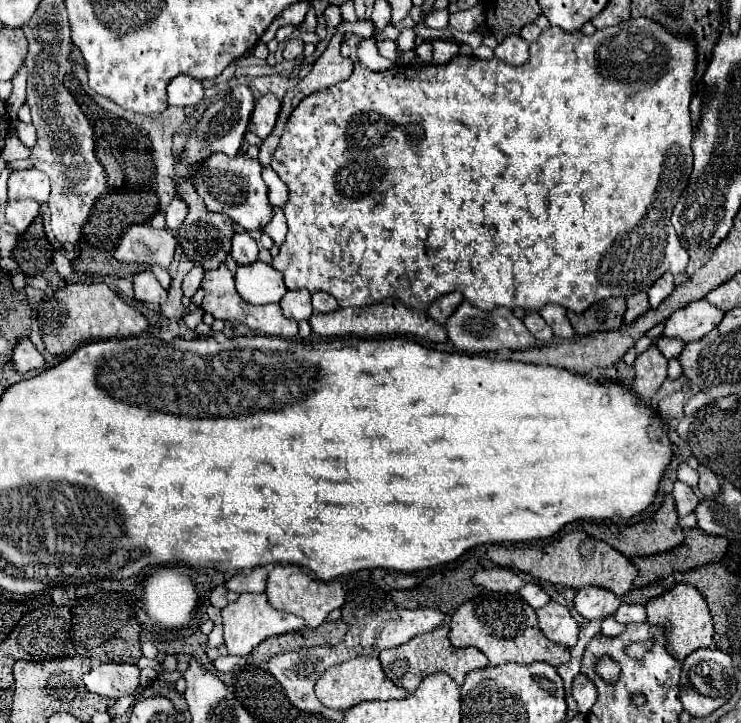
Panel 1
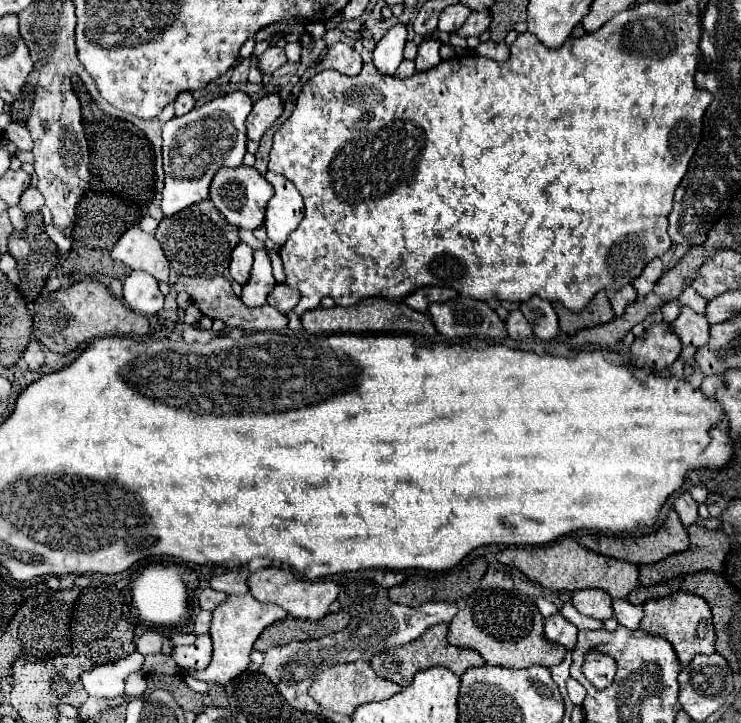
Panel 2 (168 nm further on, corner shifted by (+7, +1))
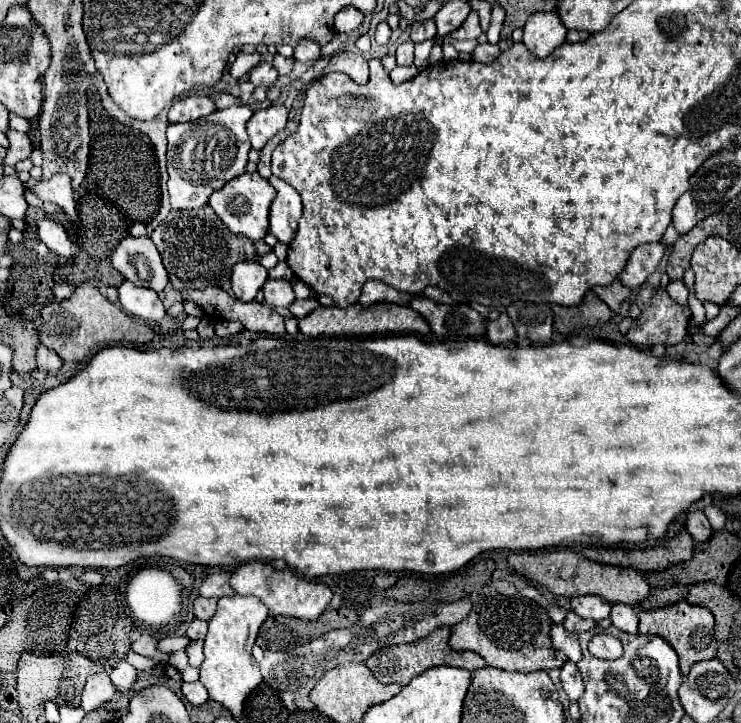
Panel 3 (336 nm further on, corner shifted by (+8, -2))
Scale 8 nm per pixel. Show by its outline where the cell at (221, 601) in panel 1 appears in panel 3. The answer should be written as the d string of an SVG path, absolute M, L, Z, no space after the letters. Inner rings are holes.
M197 596L195 602L195 616L199 620L211 620L211 616L215 614L215 608L217 608L217 598L203 598L203 596Z

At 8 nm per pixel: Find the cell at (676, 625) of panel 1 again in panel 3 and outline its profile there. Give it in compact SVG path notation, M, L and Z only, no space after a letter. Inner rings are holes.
M679 600L675 604L657 608L657 610L643 610L639 612L639 634L655 634L665 638L675 652L679 654L681 672L687 676L693 664L715 658L717 642L715 642L715 630L713 630L713 614L705 606L689 604L687 600Z

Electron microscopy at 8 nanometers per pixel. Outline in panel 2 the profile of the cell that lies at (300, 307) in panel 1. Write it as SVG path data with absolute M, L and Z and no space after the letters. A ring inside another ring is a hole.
M276 285L272 289L272 293L268 293L268 305L272 305L274 309L278 309L280 313L288 313L296 307L296 303L300 301L300 293L288 285Z

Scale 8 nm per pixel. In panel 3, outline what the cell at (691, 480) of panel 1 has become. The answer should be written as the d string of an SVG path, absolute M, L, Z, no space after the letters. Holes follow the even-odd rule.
M707 506L707 508L703 510L703 514L709 518L709 522L711 522L711 526L713 526L715 532L725 526L725 514L723 514L717 506Z

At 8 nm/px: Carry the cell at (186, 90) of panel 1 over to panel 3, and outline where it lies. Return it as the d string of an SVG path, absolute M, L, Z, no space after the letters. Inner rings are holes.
M187 96L187 98L179 98L173 102L173 106L167 112L169 122L189 122L189 120L197 120L209 112L213 112L215 106L207 96Z

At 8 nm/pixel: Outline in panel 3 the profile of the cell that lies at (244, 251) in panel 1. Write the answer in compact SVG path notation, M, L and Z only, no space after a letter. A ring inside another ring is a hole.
M253 260L239 262L233 268L233 276L231 276L231 288L235 298L243 302L251 302L257 290L265 284L265 280L267 280L267 270L261 268L259 262L253 262Z

